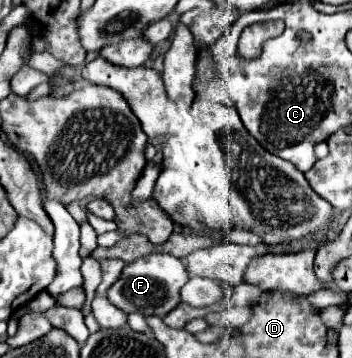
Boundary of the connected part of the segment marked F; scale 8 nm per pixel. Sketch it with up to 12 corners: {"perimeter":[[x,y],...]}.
{"perimeter":[[166,253],[126,265],[106,297],[126,313],[180,305],[186,265]]}

